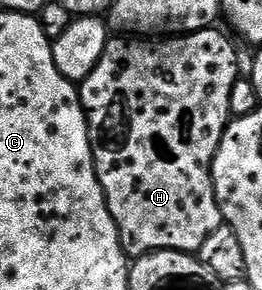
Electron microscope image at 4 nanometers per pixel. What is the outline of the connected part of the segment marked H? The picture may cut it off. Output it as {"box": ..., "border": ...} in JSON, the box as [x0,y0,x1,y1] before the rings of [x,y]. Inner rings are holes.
{"box":[80,28,238,260],"border":[[[210,28],[184,36],[165,36],[160,40],[146,40],[141,36],[110,37],[107,48],[103,48],[103,56],[99,56],[99,64],[95,64],[95,72],[91,72],[91,76],[87,76],[87,80],[80,83],[81,106],[89,119],[89,139],[95,160],[95,172],[105,193],[107,208],[119,228],[121,247],[130,259],[136,260],[145,254],[154,254],[157,250],[178,250],[184,254],[196,255],[203,248],[207,236],[211,236],[211,232],[223,225],[221,209],[213,187],[213,161],[225,129],[231,121],[229,97],[238,77],[237,50],[233,47],[232,40],[227,35],[220,34],[217,28]]]}

